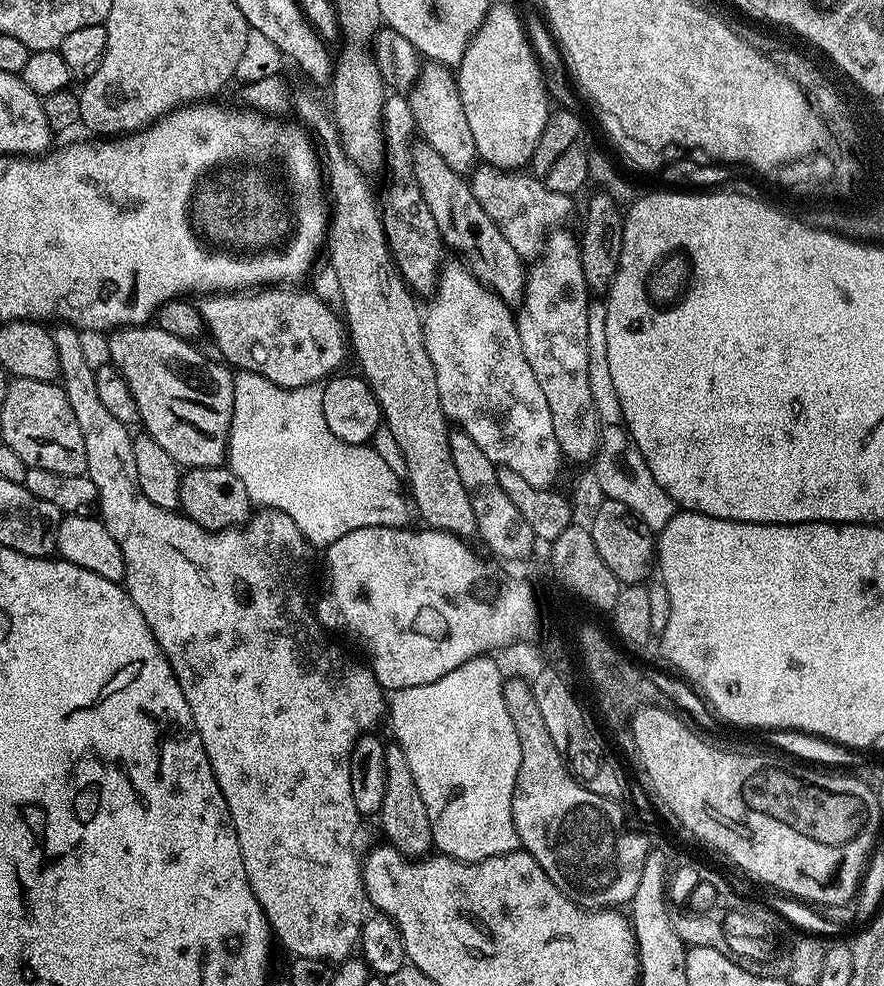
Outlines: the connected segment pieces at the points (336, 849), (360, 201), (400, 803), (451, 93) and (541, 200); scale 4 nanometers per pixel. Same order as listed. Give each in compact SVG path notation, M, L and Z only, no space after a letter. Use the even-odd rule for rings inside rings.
M57 323L51 329L54 346L58 349L60 376L66 398L70 402L70 410L78 418L78 426L86 442L86 475L98 486L98 516L104 521L106 530L118 542L118 550L122 550L122 558L126 562L126 570L122 581L129 598L142 610L142 618L150 626L158 646L166 654L172 672L178 678L178 686L182 686L182 694L186 694L186 702L190 706L190 714L194 718L194 726L202 738L202 746L206 750L206 758L214 770L214 778L226 798L228 813L238 838L238 846L242 850L242 862L246 866L246 876L254 890L254 898L262 906L272 927L272 935L286 951L292 952L293 957L318 958L329 962L339 962L348 959L357 951L360 942L360 931L366 919L366 897L364 894L364 857L370 847L368 828L365 817L361 816L358 806L354 806L354 794L350 791L350 754L364 733L373 731L376 723L386 716L386 692L374 678L367 663L351 660L334 641L328 640L325 625L321 624L314 608L308 605L308 563L312 560L313 545L294 526L294 518L281 512L260 510L249 519L248 523L239 528L225 528L223 532L208 532L198 526L189 516L176 510L162 506L154 506L146 494L142 494L142 486L138 486L138 466L134 466L134 436L129 425L118 422L110 410L106 410L102 398L98 398L98 382L93 365L88 365L88 352L84 349L85 337L81 329L73 328L71 324Z
M304 92L294 100L294 108L295 104L295 119L314 137L322 157L326 196L330 201L326 260L332 264L334 274L338 274L342 319L350 348L354 360L356 356L360 363L359 371L380 404L383 427L394 434L402 455L406 457L407 491L419 519L424 519L429 529L461 538L475 537L474 506L470 506L470 494L466 494L466 486L462 486L462 477L458 475L454 457L450 455L450 421L442 410L438 378L434 378L434 362L430 362L426 350L422 308L416 305L417 297L404 283L392 261L377 193L376 196L372 193L369 177L354 166L344 152L336 121L325 101L323 104L318 97Z
M392 742L384 749L386 758L386 794L382 798L382 806L378 813L380 828L384 831L383 839L408 858L420 858L433 851L432 823L430 814L426 814L426 802L422 802L422 794L418 794L418 782L414 782L414 774L410 774L410 762L406 762L406 754L402 754L400 745Z
M425 63L407 97L419 139L438 150L439 156L446 161L446 166L450 166L450 170L461 174L471 173L478 160L474 133L466 123L466 110L462 110L462 98L453 69L443 64Z
M481 163L471 173L470 183L474 198L478 198L478 206L490 214L490 222L502 230L506 242L510 242L520 256L536 258L543 252L549 233L567 225L564 223L572 216L574 200L572 196L550 190L535 176L524 174L520 170L493 168L491 164Z

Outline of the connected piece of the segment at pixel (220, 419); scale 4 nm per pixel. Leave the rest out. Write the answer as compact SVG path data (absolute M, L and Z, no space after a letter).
M137 326L134 328L122 328L113 331L107 337L108 340L108 356L112 367L116 368L122 374L122 378L126 378L126 384L130 386L130 392L134 394L134 400L138 406L140 414L139 423L144 424L143 431L147 435L154 438L154 442L158 442L158 446L162 446L162 450L166 450L166 454L170 454L170 458L174 458L176 463L189 468L218 468L225 463L228 455L228 435L230 434L230 426L232 425L232 411L234 410L234 382L232 381L233 373L219 359L207 360L202 353L196 349L195 343L178 338L174 334L166 334L166 330L155 326Z

